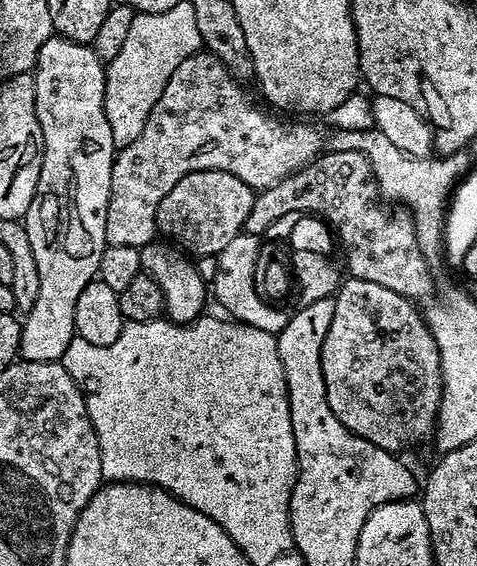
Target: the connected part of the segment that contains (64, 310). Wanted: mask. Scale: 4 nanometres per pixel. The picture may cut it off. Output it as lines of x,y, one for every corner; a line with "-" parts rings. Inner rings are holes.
54,35
36,60
36,111
44,136
44,158
35,195
24,218
34,260
38,267
38,295
21,322
19,356
30,362
61,360
75,336
74,308
86,283
99,272
105,239
106,207
109,206
110,175
118,152
104,110
105,62
91,44
79,45

